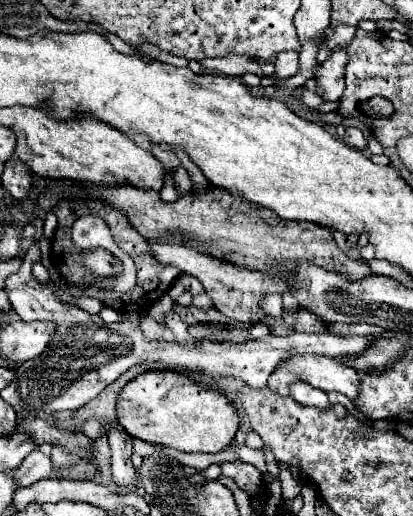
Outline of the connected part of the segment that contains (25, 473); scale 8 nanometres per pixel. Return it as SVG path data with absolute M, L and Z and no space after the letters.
M34 449L20 465L20 469L16 469L16 479L20 479L22 487L32 485L40 479L48 479L52 473L52 461L48 455L44 455L42 451Z

